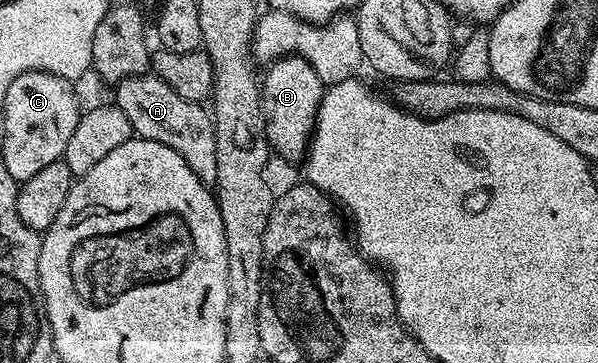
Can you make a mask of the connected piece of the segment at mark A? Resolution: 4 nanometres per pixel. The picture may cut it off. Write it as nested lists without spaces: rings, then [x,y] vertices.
[[[154,75],[126,77],[114,86],[114,104],[125,111],[125,119],[129,119],[132,134],[150,141],[161,143],[165,147],[173,147],[185,163],[201,179],[203,184],[214,186],[217,179],[217,143],[215,142],[215,123],[211,114],[198,101],[181,99],[169,83],[165,83]]]

